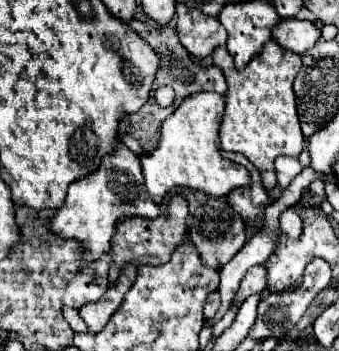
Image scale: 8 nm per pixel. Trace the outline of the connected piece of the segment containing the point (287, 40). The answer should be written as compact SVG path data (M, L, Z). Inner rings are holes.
M281 19L281 23L273 27L273 39L293 53L305 53L317 43L319 37L321 31L311 21Z

